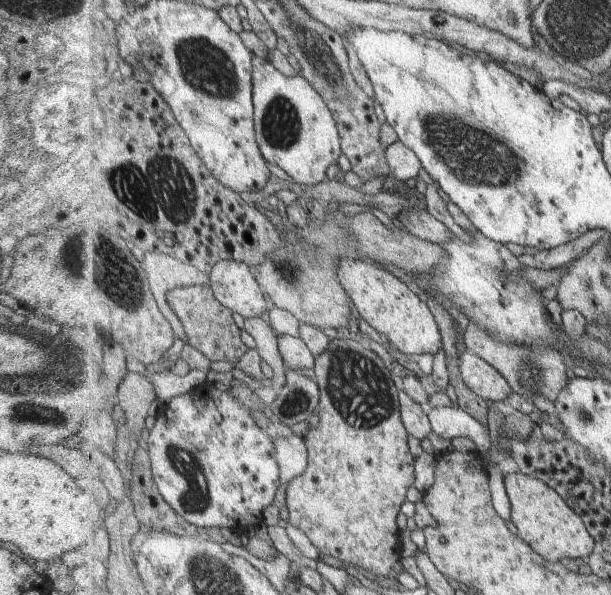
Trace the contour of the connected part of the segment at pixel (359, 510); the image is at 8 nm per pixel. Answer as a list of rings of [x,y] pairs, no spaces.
[[[334,339],[331,340],[331,347],[325,350],[319,357],[316,357],[314,373],[316,381],[320,385],[321,401],[319,411],[319,425],[310,429],[305,436],[305,443],[308,451],[308,465],[306,470],[295,476],[287,486],[287,508],[289,511],[289,522],[307,535],[308,539],[317,547],[320,553],[325,553],[325,557],[330,558],[335,563],[351,563],[354,567],[364,569],[376,577],[387,577],[395,569],[395,565],[401,559],[401,539],[399,538],[399,525],[397,517],[403,504],[407,502],[407,491],[414,485],[416,475],[414,471],[415,458],[409,451],[409,433],[402,420],[401,413],[401,389],[405,389],[404,377],[393,373],[391,365],[385,365],[383,359],[378,357],[365,342],[358,339]]]

